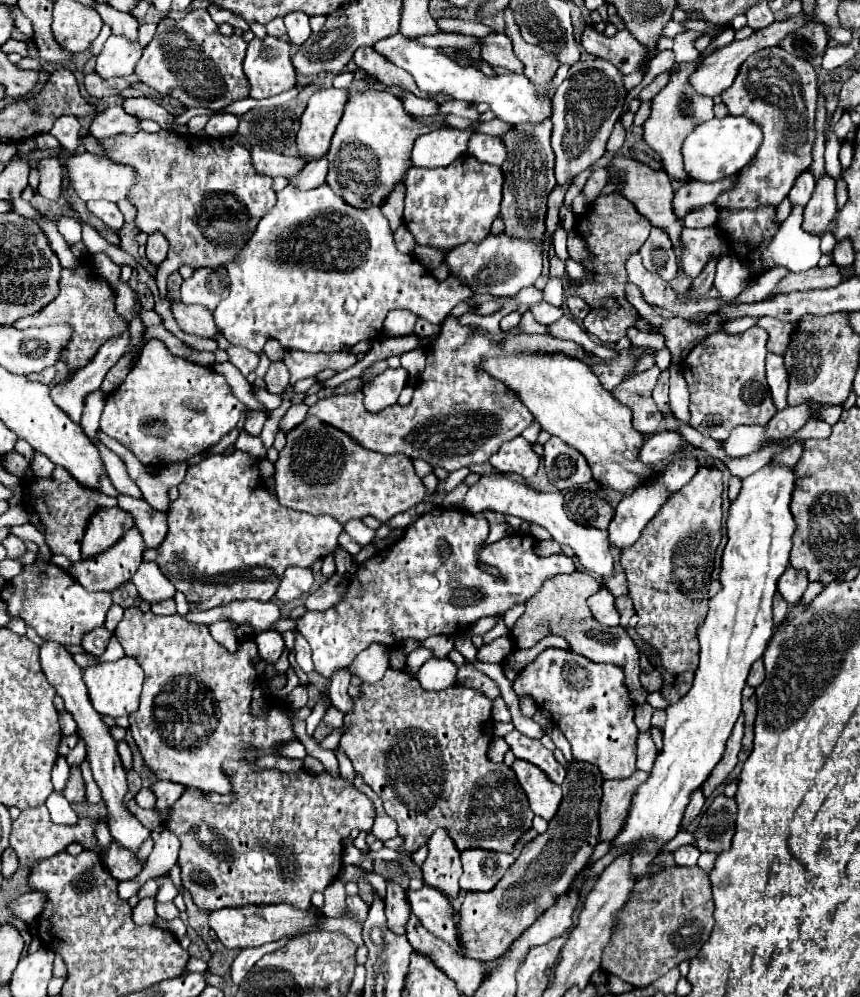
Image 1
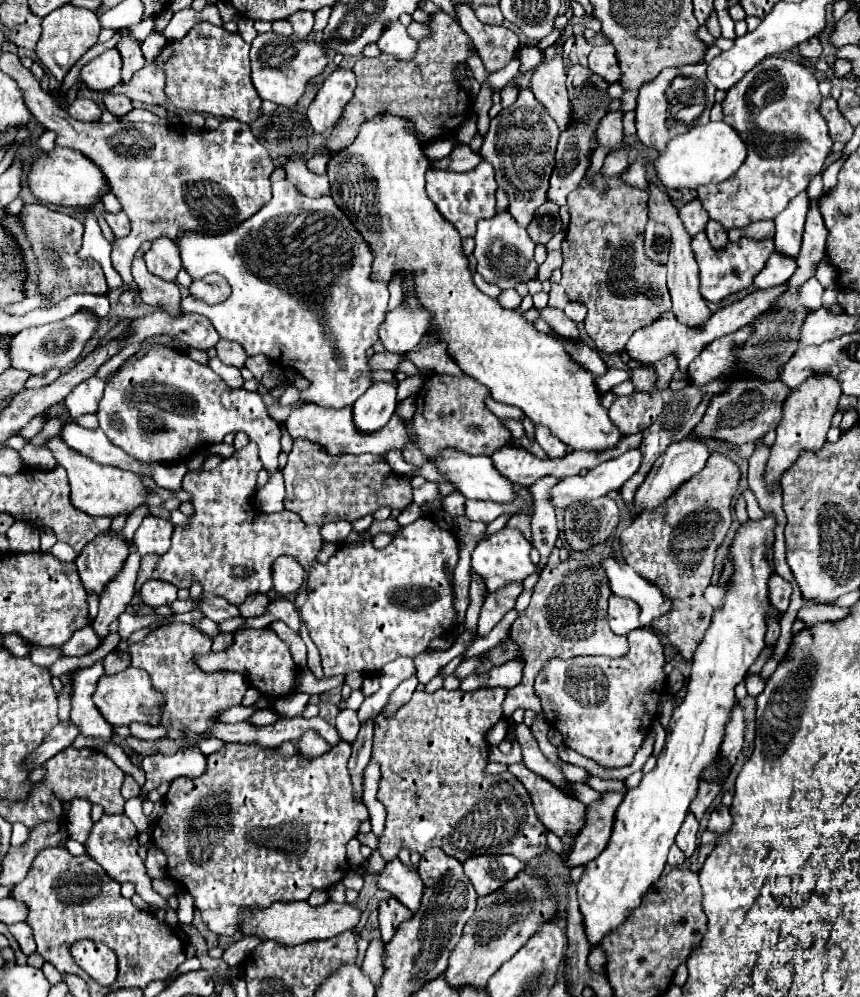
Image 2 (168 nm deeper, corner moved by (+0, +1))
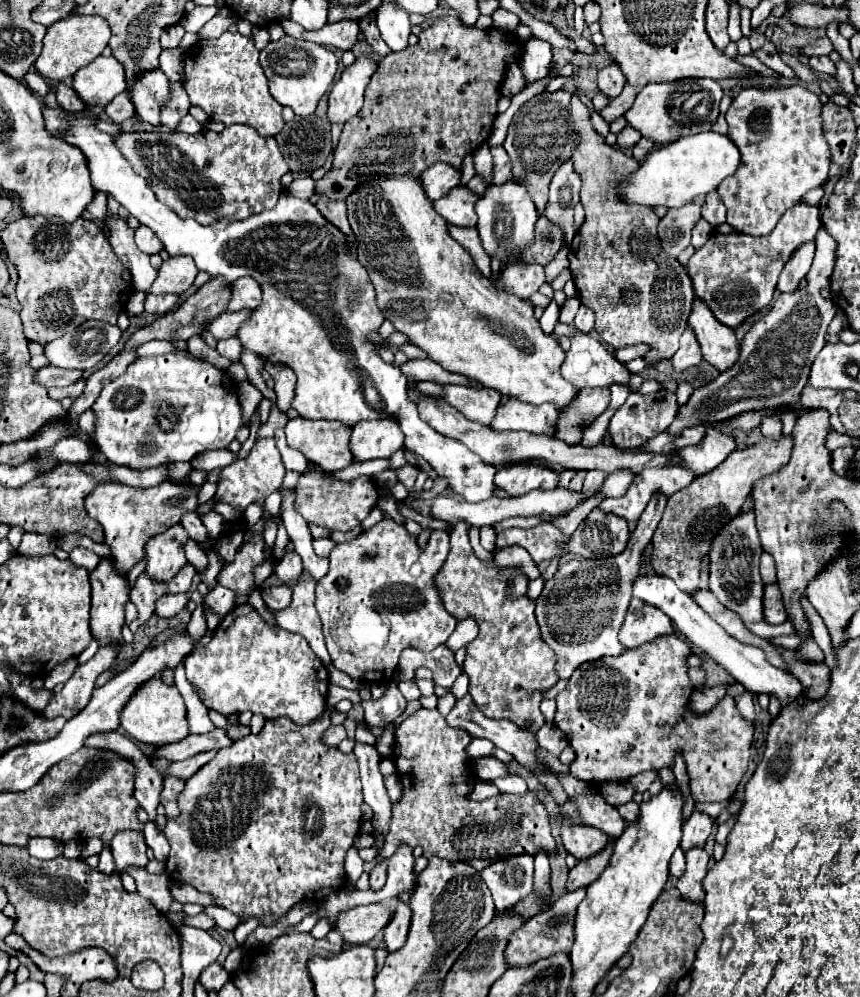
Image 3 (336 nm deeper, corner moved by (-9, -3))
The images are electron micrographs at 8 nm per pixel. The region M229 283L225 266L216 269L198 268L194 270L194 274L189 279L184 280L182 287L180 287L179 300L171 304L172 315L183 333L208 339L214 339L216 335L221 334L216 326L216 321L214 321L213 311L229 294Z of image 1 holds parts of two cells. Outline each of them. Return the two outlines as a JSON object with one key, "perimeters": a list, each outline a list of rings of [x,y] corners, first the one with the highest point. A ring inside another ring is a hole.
{"perimeters":[[[[225,266],[216,269],[198,268],[182,283],[178,301],[185,305],[199,304],[214,311],[229,294],[229,283]]],[[[179,301],[171,304],[171,307],[172,315],[183,333],[208,339],[221,334],[214,321],[213,311],[206,307],[199,304],[185,305]]]]}

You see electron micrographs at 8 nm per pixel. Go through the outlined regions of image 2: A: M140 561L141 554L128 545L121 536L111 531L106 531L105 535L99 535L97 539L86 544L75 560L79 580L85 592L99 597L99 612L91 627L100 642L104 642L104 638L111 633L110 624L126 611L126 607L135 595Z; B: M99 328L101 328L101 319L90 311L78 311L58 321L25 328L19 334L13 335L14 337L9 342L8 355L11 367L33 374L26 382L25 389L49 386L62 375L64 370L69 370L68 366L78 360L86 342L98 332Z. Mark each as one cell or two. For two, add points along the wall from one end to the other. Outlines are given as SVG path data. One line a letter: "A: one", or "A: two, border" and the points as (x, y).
A: two, border (132, 548), (120, 571), (99, 596)
B: two, border (62, 371), (58, 368), (51, 368), (33, 375)

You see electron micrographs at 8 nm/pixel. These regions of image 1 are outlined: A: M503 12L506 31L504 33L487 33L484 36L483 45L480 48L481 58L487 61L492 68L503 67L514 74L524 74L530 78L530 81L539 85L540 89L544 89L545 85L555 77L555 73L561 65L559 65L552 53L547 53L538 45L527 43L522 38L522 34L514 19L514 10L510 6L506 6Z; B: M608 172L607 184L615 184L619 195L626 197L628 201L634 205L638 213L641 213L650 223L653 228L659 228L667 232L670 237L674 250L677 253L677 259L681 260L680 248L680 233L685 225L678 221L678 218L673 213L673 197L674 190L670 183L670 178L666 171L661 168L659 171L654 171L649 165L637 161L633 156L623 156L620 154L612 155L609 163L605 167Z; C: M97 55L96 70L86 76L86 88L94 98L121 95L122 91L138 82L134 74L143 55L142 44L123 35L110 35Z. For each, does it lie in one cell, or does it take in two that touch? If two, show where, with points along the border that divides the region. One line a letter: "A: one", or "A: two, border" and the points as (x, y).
A: two, border (503, 33), (512, 44), (513, 53), (521, 61), (523, 73)
B: one
C: two, border (96, 70), (104, 78), (113, 76), (123, 77), (133, 74)

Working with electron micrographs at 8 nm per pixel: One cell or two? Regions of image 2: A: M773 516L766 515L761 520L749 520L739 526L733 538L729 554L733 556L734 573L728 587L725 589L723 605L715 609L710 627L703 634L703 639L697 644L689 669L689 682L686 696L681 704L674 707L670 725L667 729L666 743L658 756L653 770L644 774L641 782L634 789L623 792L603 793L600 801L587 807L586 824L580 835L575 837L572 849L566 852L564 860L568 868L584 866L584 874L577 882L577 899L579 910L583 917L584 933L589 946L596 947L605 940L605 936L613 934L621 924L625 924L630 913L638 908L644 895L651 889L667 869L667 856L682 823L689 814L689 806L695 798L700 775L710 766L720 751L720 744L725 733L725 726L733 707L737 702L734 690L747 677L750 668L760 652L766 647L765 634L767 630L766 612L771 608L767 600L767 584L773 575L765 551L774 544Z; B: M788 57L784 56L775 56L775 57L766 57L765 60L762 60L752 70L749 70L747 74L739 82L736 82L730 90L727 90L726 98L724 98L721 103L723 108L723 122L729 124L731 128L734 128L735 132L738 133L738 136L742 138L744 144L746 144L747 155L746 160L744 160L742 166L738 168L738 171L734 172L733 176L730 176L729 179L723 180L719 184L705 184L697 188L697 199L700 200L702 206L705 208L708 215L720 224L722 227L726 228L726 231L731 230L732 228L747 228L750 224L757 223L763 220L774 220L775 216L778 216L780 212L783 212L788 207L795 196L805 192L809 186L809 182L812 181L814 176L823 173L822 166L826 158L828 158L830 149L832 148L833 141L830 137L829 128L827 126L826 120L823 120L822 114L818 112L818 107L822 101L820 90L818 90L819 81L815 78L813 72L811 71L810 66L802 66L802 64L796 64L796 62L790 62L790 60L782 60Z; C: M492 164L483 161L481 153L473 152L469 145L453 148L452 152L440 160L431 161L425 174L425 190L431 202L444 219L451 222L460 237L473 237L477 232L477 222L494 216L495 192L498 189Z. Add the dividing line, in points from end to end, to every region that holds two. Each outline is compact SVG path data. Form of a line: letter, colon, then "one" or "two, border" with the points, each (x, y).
A: two, border (625, 793), (615, 809), (613, 824), (606, 845), (597, 856), (584, 864)
B: one
C: two, border (482, 161), (475, 167), (460, 172), (429, 168)

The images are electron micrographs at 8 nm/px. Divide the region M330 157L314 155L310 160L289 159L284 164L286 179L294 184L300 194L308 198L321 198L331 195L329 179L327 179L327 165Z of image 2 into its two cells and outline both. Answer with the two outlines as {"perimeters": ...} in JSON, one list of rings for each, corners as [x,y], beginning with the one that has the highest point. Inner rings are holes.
{"perimeters":[[[[314,155],[310,160],[306,161],[306,165],[310,172],[318,175],[327,175],[327,165],[330,157],[327,155]]],[[[289,159],[283,166],[286,179],[294,184],[300,194],[308,198],[321,198],[331,195],[329,179],[327,175],[318,175],[308,170],[306,161],[299,159]]]]}

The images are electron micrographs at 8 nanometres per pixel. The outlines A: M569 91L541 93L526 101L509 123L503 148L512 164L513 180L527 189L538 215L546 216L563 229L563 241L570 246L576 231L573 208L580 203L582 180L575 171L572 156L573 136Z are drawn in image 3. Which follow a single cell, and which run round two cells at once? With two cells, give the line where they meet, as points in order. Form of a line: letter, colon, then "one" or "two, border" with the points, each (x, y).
A: two, border (569, 159), (551, 177), (548, 185), (547, 201), (542, 214)

